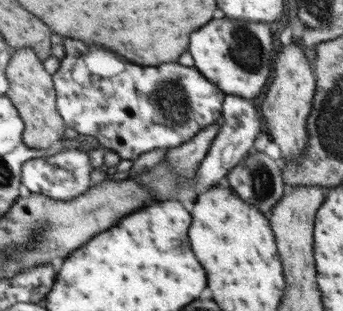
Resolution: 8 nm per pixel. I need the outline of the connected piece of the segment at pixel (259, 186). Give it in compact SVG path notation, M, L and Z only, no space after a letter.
M251 149L240 161L226 174L228 186L245 202L267 211L282 196L281 159L273 160L264 152Z

